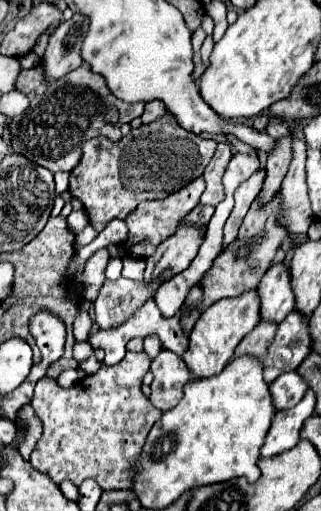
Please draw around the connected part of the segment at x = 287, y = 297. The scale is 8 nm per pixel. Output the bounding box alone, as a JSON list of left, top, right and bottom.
[258,262,296,322]

